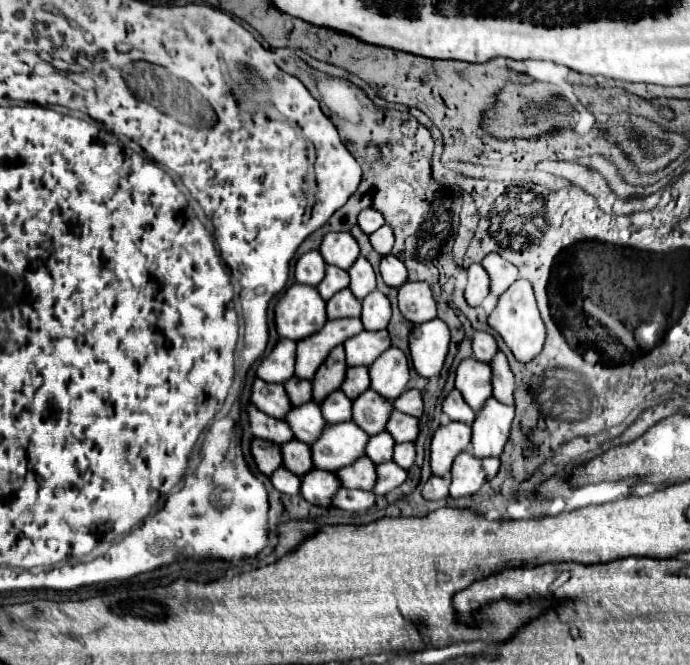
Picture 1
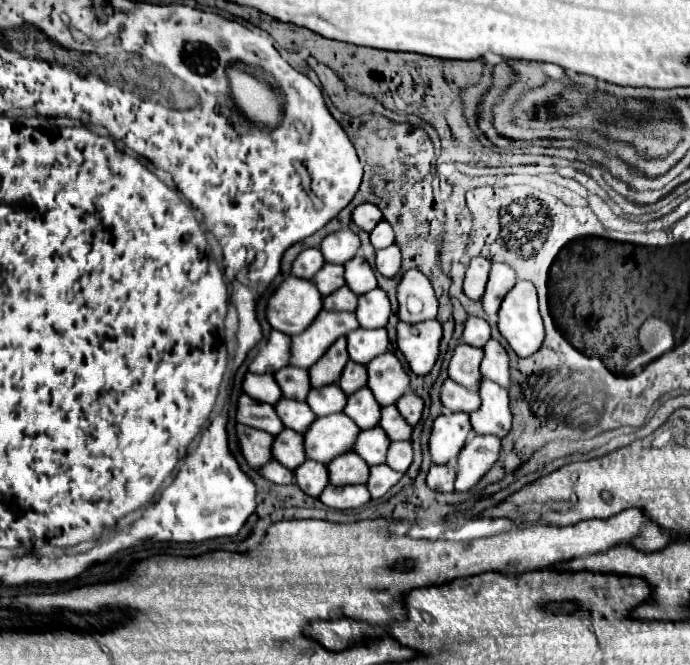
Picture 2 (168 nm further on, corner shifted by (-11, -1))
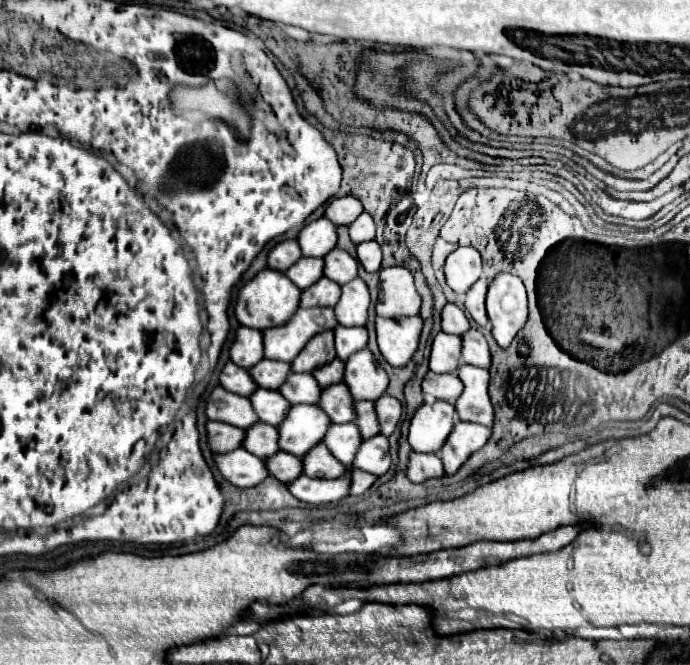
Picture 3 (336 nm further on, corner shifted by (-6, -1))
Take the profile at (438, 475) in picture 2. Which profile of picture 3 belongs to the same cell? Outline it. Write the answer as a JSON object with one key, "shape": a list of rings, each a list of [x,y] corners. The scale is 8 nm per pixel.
{"shape":[[[411,452],[409,454],[409,464],[407,464],[407,478],[411,482],[423,482],[427,478],[443,476],[443,464],[437,454],[419,454]]]}

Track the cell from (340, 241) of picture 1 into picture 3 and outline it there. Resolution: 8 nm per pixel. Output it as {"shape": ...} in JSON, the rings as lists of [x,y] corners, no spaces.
{"shape":[[[327,218],[313,220],[301,228],[301,232],[297,234],[297,242],[301,246],[303,256],[323,258],[329,250],[337,246],[335,224]]]}

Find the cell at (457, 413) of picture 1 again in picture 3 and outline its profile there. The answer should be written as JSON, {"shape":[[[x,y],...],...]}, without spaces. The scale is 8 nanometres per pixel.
{"shape":[[[429,370],[421,382],[421,388],[423,388],[425,398],[445,400],[453,404],[463,392],[463,382],[459,382],[457,374],[435,374]]]}

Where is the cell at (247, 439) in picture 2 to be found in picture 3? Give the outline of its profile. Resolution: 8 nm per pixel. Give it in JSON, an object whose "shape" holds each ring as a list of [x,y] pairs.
{"shape":[[[209,420],[205,428],[207,428],[207,442],[211,452],[231,452],[243,444],[243,430],[235,426]]]}

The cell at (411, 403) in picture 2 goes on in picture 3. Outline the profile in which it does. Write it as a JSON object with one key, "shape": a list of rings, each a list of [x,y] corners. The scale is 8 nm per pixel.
{"shape":[[[383,394],[383,398],[375,400],[375,412],[379,418],[379,428],[383,436],[391,436],[391,432],[395,430],[399,416],[401,416],[401,402],[395,400],[393,396]]]}

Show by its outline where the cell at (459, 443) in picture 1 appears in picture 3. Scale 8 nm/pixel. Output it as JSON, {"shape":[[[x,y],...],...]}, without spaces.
{"shape":[[[425,402],[417,408],[409,424],[409,444],[415,452],[435,454],[453,430],[457,414],[449,402]]]}

